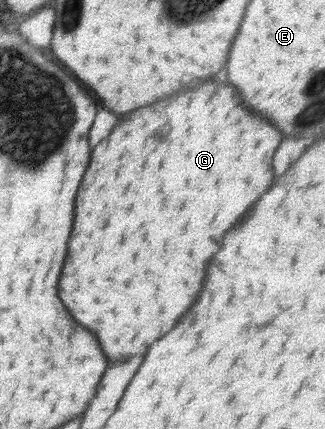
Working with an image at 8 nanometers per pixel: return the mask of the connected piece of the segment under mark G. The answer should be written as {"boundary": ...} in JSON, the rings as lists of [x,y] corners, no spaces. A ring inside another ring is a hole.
{"boundary":[[[211,78],[199,83],[193,90],[183,90],[183,92],[163,98],[155,104],[149,104],[149,106],[137,108],[135,112],[125,114],[119,120],[119,124],[113,128],[113,132],[97,144],[97,148],[91,154],[93,156],[91,164],[83,176],[83,182],[81,182],[75,198],[75,226],[73,226],[73,234],[71,234],[73,238],[69,240],[69,246],[67,246],[65,266],[61,272],[59,298],[65,302],[71,316],[79,324],[83,324],[85,328],[89,328],[91,332],[95,332],[99,336],[101,348],[103,348],[105,356],[109,358],[109,362],[120,361],[133,354],[145,354],[149,350],[149,346],[155,340],[159,340],[161,336],[165,336],[165,332],[169,332],[169,328],[173,328],[173,324],[179,320],[179,316],[185,310],[189,310],[189,306],[193,304],[193,300],[201,288],[201,280],[205,278],[205,266],[207,266],[209,258],[217,252],[219,242],[225,232],[237,224],[245,214],[245,210],[249,209],[253,202],[257,202],[273,184],[274,174],[271,160],[282,140],[283,134],[267,117],[247,109],[241,103],[241,95],[239,95],[237,87],[229,84],[219,85],[215,78]],[[165,128],[169,128],[169,132],[165,136],[161,136],[161,132]]]}

